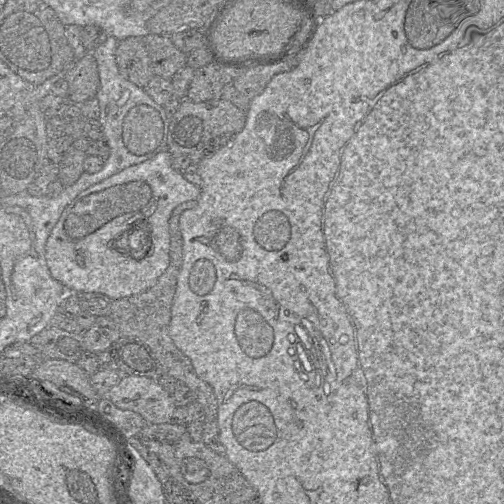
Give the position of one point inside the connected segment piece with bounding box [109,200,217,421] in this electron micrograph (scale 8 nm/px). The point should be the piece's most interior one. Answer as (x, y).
(146, 316)

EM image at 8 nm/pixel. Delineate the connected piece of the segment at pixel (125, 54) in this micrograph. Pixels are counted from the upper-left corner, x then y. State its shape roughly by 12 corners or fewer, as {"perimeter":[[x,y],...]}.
{"perimeter":[[143,37],[118,41],[121,75],[140,88],[154,77]]}

